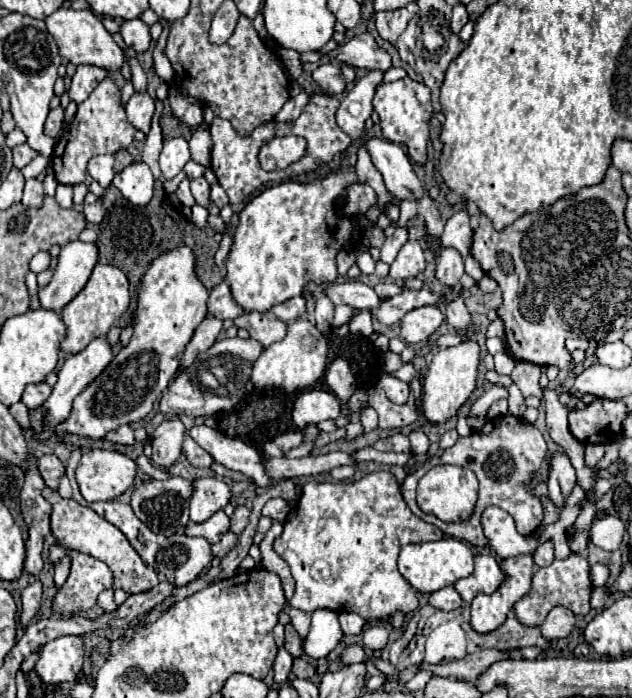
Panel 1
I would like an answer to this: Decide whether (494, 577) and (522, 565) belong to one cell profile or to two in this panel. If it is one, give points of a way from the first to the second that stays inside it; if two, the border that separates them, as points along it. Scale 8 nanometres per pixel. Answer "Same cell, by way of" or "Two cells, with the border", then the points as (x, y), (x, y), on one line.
Two cells, with the border (469, 604), (479, 594), (492, 595), (492, 593), (496, 593), (506, 582), (507, 573), (500, 565), (500, 559)

